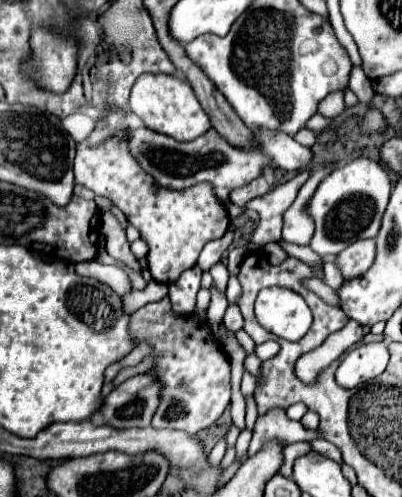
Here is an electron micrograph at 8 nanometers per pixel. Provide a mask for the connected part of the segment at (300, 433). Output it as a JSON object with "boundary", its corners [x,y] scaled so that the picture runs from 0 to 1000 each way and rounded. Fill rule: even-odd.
{"boundary":[[[684,823],[684,831],[664,831],[664,839],[639,839],[634,863],[629,863],[629,883],[619,895],[614,915],[634,915],[649,907],[654,891],[674,887],[699,887],[709,895],[734,891],[734,887],[774,887],[774,879],[789,879],[789,867],[764,867],[744,847],[719,847],[709,827]]]}

